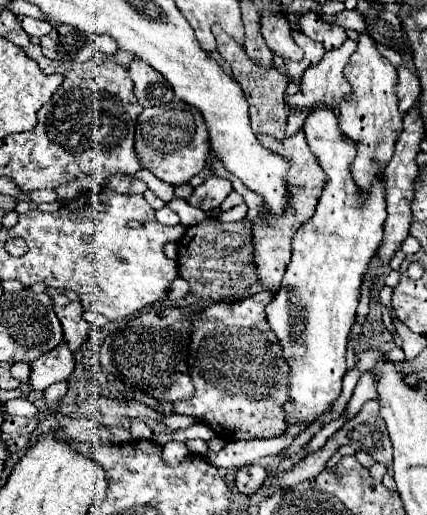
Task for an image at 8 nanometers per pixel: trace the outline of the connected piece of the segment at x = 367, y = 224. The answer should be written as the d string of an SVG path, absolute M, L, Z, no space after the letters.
M315 108L305 120L305 138L311 152L317 156L321 168L327 174L327 184L319 198L317 210L309 222L305 222L293 238L293 256L283 276L281 288L277 290L273 302L265 308L267 322L271 330L279 336L283 346L283 356L289 360L293 374L289 382L289 400L285 404L285 418L289 424L307 420L317 420L341 394L341 378L347 370L345 348L349 340L349 330L355 322L355 312L359 304L359 290L365 268L375 256L375 248L383 238L383 220L387 218L385 196L383 196L383 174L377 174L371 188L361 192L351 176L351 164L357 156L357 144L351 144L343 132L339 132L337 112L331 108Z

